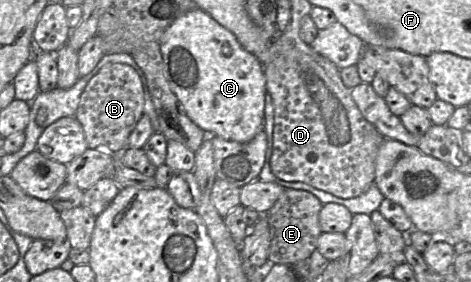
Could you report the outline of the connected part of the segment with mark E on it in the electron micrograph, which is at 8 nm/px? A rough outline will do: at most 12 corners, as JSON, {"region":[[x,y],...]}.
{"region":[[284,189],[264,214],[268,261],[310,257],[322,233],[312,193]]}

